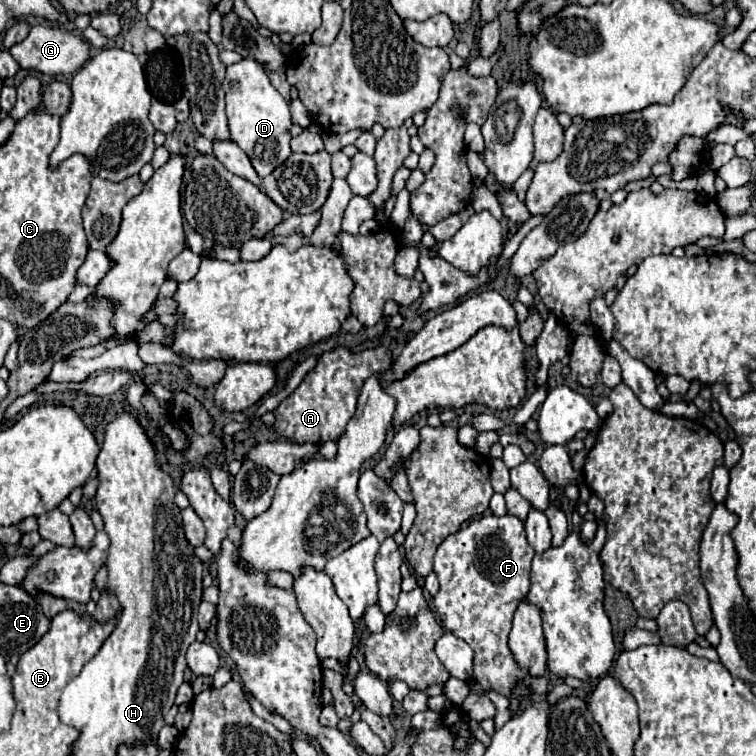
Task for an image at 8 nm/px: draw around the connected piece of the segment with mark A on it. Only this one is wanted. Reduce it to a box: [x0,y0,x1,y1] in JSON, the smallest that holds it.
[274,345,388,443]

